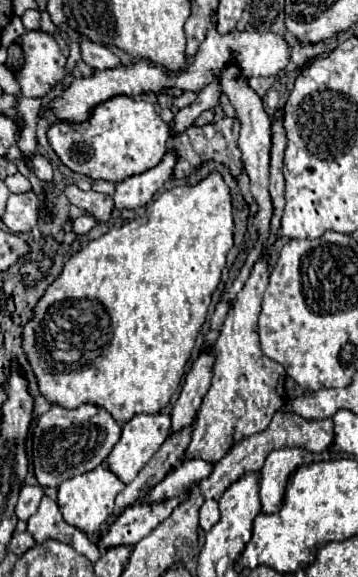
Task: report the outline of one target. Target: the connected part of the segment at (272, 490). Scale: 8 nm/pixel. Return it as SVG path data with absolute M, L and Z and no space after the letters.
M283 448L273 450L261 472L259 472L259 496L261 496L261 512L273 514L281 508L285 486L289 476L303 464L311 464L313 454L303 448Z

